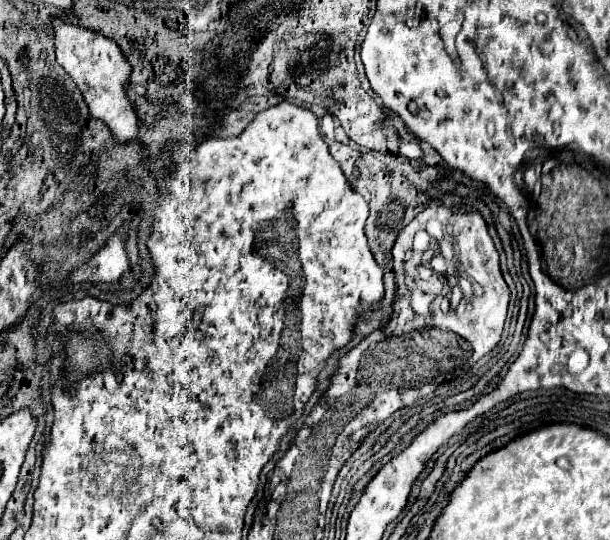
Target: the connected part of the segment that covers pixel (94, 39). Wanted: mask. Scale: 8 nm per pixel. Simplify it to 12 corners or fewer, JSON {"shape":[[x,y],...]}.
{"shape":[[52,17],[56,61],[92,117],[138,139],[132,67],[98,31]]}

